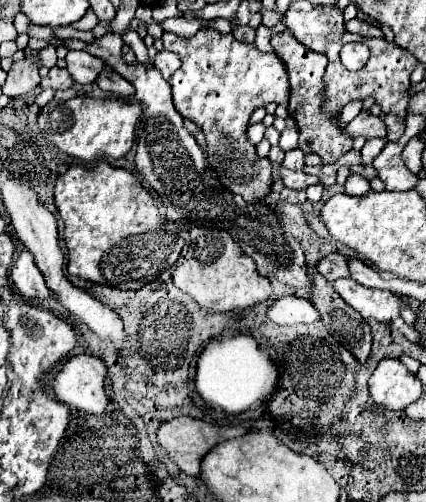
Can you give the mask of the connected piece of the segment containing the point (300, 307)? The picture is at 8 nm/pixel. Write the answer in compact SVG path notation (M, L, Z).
M280 297L276 299L268 311L268 319L276 325L294 325L294 323L312 323L320 319L314 305L300 297Z

